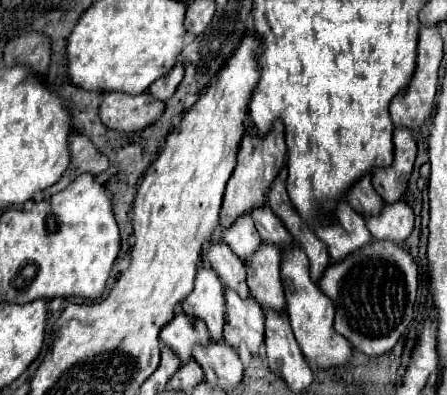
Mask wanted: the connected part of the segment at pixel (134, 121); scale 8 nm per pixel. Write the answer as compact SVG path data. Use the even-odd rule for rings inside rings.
M111 91L103 95L99 107L101 121L117 131L137 131L149 127L161 117L165 101L153 97L149 91L143 95L127 95L121 91Z

